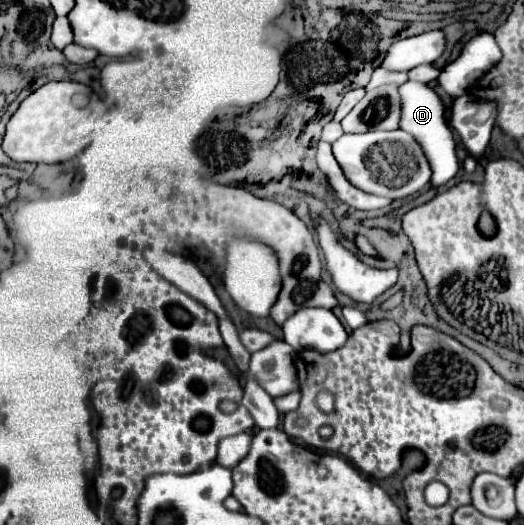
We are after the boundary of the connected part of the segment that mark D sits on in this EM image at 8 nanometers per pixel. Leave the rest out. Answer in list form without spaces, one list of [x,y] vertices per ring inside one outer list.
[[[406,81],[404,85],[400,85],[400,95],[402,95],[400,129],[410,133],[418,141],[418,145],[422,145],[422,151],[426,153],[426,159],[430,161],[430,169],[432,169],[430,185],[438,189],[444,183],[448,183],[460,169],[460,161],[456,159],[456,153],[454,153],[456,151],[454,137],[452,137],[452,131],[446,127],[444,105],[438,99],[438,95],[432,91],[432,87],[428,87],[426,83]]]

